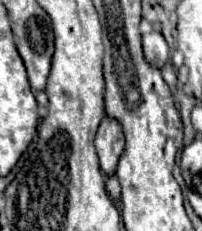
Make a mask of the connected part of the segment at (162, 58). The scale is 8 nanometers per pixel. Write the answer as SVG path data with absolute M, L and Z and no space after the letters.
M150 31L142 35L142 51L144 51L146 63L156 69L162 69L168 63L168 45L162 33L158 31Z

